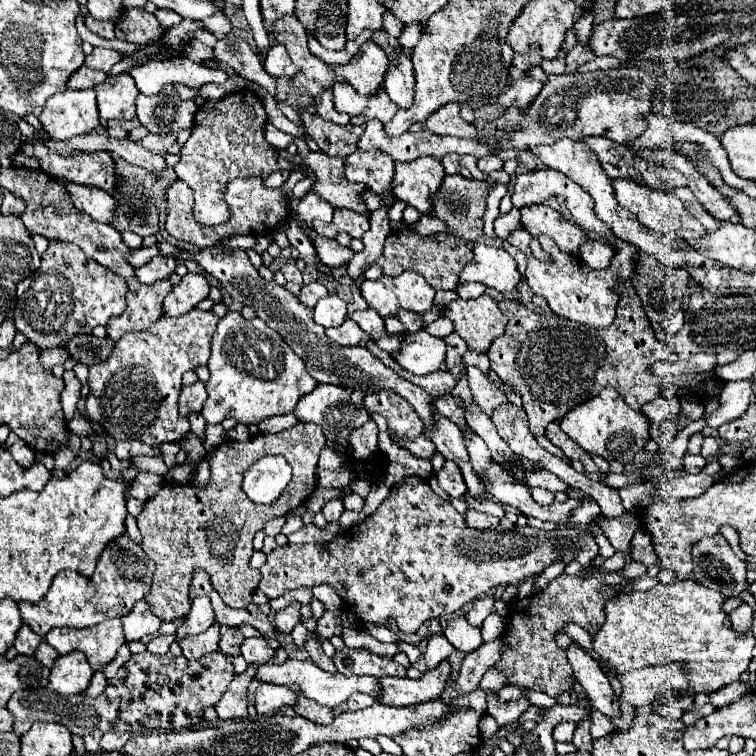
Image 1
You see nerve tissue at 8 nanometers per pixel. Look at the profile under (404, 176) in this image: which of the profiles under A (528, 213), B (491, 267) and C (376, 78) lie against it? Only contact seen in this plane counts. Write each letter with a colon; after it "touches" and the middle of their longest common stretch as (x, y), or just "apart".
A: apart
B: apart
C: apart

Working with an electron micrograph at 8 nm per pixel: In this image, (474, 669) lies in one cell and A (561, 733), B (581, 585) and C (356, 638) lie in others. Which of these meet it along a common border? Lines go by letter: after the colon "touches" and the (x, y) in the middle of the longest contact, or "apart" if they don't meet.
A: apart
B: touches (500, 651)
C: apart

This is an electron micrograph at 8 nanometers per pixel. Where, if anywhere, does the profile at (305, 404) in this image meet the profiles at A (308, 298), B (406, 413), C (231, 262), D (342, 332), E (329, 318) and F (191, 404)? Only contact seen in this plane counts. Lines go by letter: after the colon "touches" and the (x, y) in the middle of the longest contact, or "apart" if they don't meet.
A: apart
B: touches (365, 406)
C: touches (342, 386)
D: apart
E: apart
F: apart

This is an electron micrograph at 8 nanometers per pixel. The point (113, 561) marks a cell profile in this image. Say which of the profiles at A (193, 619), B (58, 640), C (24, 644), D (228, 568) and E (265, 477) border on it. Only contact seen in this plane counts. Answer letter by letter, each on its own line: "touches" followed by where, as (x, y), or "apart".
A: apart
B: touches (82, 627)
C: touches (33, 630)
D: touches (153, 572)
E: apart

